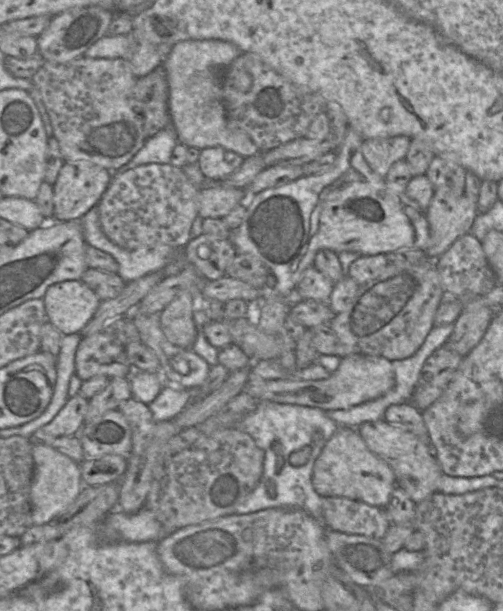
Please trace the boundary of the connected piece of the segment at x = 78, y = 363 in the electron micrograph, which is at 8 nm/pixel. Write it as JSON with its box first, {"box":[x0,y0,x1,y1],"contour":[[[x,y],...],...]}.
{"box":[75,316,141,380],"contour":[[[122,316],[108,322],[98,331],[83,336],[75,354],[75,374],[82,380],[96,376],[108,378],[128,376],[133,371],[126,348],[132,342],[141,341],[140,334],[130,316]]]}

